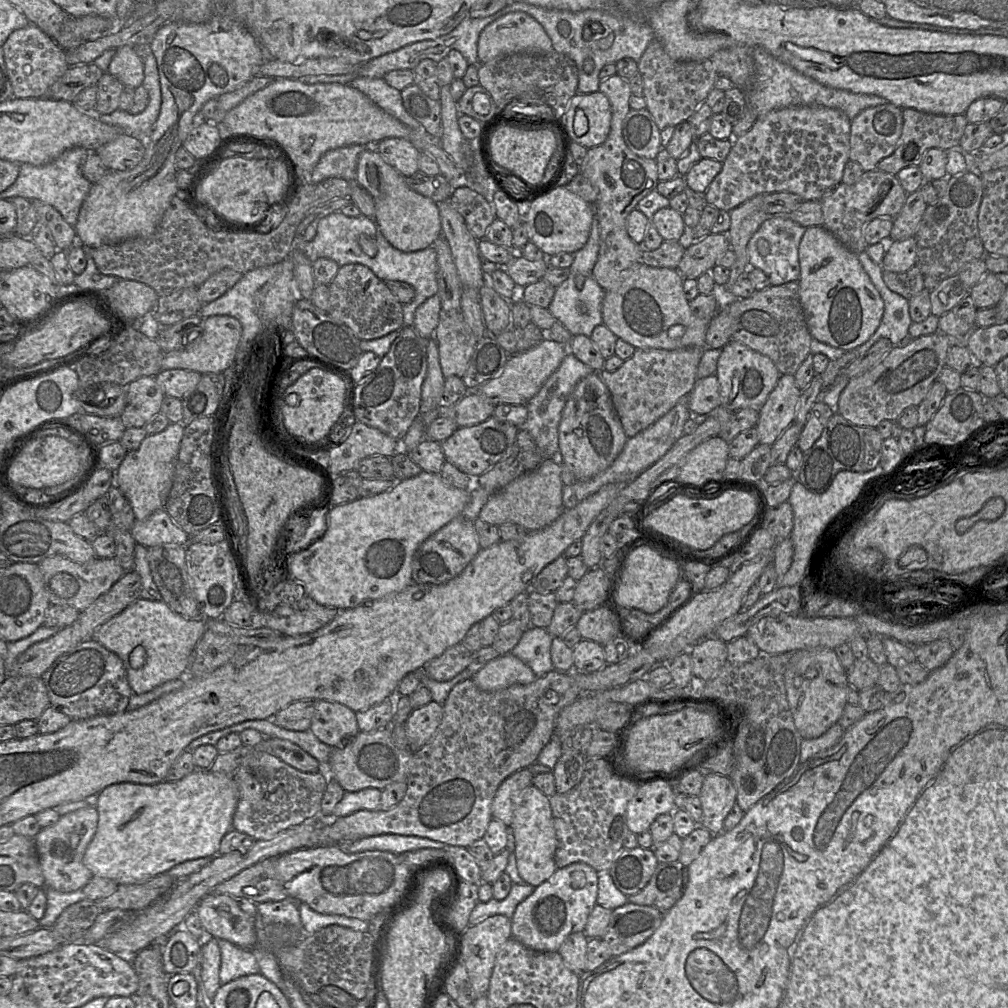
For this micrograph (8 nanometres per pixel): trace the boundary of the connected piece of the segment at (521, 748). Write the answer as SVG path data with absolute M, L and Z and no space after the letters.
M553 670L530 684L513 684L497 691L482 691L471 680L453 687L443 704L443 717L430 741L408 764L407 790L403 799L389 810L360 810L341 818L332 818L322 832L334 842L397 834L443 842L467 848L482 839L492 817L492 803L499 785L516 771L536 763L541 750L550 742L559 712L580 695L572 672Z

